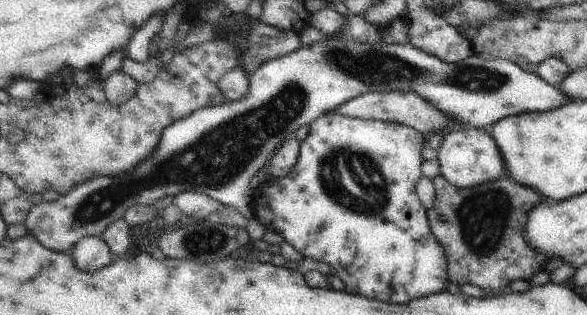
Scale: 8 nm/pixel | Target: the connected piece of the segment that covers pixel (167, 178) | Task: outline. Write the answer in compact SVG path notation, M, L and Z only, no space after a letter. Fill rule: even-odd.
M342 34L326 35L319 42L314 42L310 46L301 46L295 52L289 53L284 57L279 57L278 59L271 59L264 62L259 68L252 74L250 74L249 81L251 86L249 88L248 95L240 101L226 102L221 106L214 107L203 107L193 114L190 114L184 119L179 119L174 122L161 137L161 142L157 145L157 150L152 154L145 162L142 162L139 166L136 166L133 170L127 171L125 174L119 176L98 176L97 178L91 179L89 182L83 183L76 189L73 189L69 194L62 195L55 202L43 202L39 199L35 201L33 208L30 210L26 221L23 223L27 229L28 234L33 235L45 248L55 252L70 252L72 248L80 241L82 238L87 238L88 236L98 236L106 231L106 228L122 219L125 213L135 205L152 205L155 204L160 198L165 196L176 196L178 194L189 191L190 193L203 193L204 195L210 196L212 199L219 201L224 204L224 206L232 206L236 208L244 218L250 220L255 218L255 206L253 204L253 192L254 190L250 187L250 181L253 176L260 174L273 156L273 153L288 139L295 139L296 132L305 125L312 125L319 117L326 115L327 113L333 113L342 104L353 100L359 95L368 92L383 92L383 91L414 91L418 95L421 95L427 102L430 102L435 109L442 110L443 113L447 114L447 117L452 117L454 123L459 122L459 127L484 130L487 124L495 124L500 120L506 119L511 115L520 115L523 113L532 112L545 112L550 111L568 102L571 102L571 98L560 90L560 88L551 86L547 84L542 78L539 78L535 73L526 73L520 66L517 66L513 61L507 61L506 59L495 59L495 60L485 60L480 56L475 54L471 55L470 58L458 63L446 63L440 58L434 57L433 55L427 54L425 51L416 49L414 46L407 44L387 44L385 41L379 41L378 43L360 43L354 41L351 37L343 36Z

